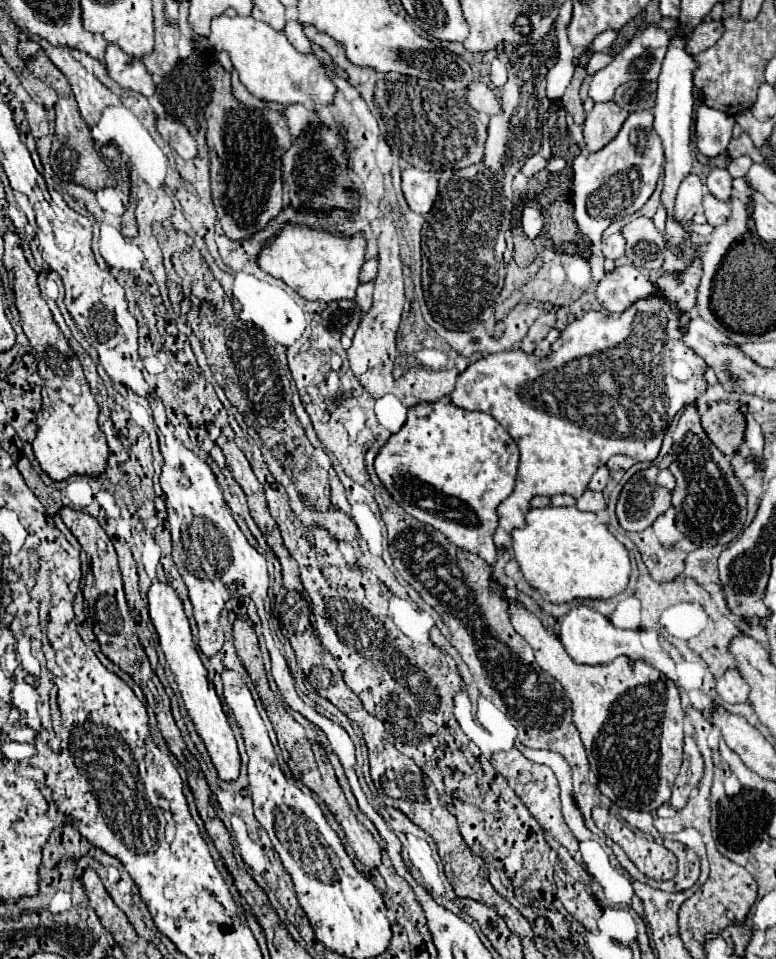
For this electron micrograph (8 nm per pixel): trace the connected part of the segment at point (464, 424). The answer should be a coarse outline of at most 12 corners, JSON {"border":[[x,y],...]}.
{"border":[[420,403],[374,461],[398,505],[496,565],[518,447]]}

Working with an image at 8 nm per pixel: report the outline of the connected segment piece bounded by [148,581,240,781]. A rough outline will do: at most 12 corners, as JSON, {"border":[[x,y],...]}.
{"border":[[156,581],[150,619],[188,715],[224,781],[240,755],[178,593]]}

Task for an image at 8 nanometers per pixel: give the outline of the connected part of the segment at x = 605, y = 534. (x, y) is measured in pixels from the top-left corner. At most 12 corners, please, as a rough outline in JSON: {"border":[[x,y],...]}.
{"border":[[530,509],[512,531],[552,603],[610,599],[626,547],[594,513]]}

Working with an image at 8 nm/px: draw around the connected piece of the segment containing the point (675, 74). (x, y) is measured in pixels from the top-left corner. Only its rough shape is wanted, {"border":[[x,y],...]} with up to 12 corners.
{"border":[[680,37],[670,39],[658,77],[654,129],[666,151],[662,203],[668,245],[686,241],[672,221],[692,169],[692,71]]}

